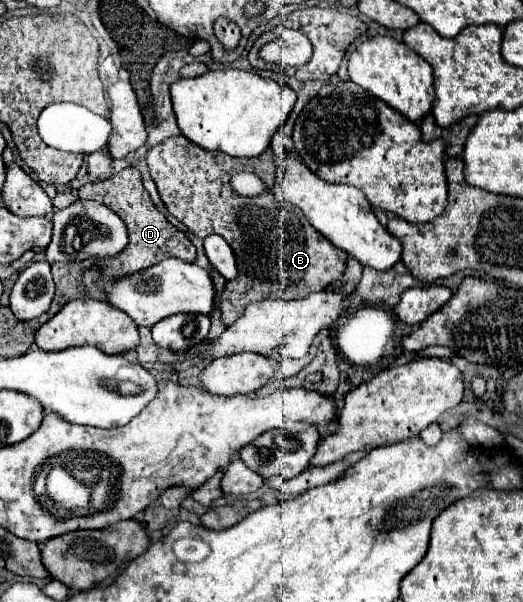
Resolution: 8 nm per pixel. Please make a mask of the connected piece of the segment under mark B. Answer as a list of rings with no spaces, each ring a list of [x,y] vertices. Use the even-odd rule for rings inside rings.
[[[179,135],[149,149],[147,165],[169,213],[201,239],[215,231],[231,243],[237,255],[239,275],[227,281],[219,301],[225,325],[235,323],[251,301],[303,299],[313,291],[327,289],[327,285],[343,277],[347,253],[329,243],[307,221],[303,211],[275,197],[275,153],[271,147],[255,159],[237,159],[221,151],[205,151]],[[241,171],[255,173],[265,183],[265,191],[255,197],[243,197],[233,191],[231,177]]]

